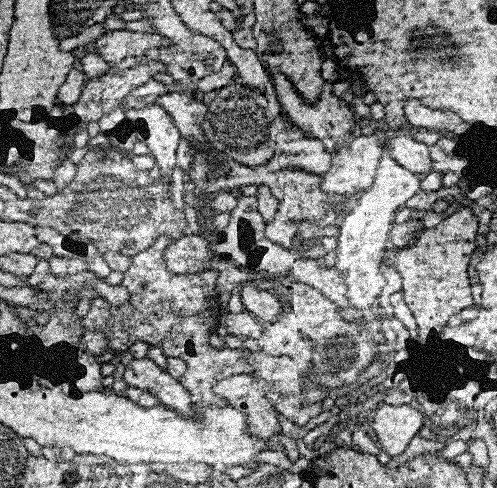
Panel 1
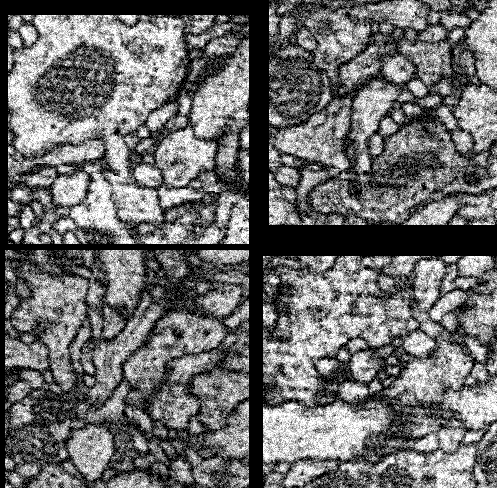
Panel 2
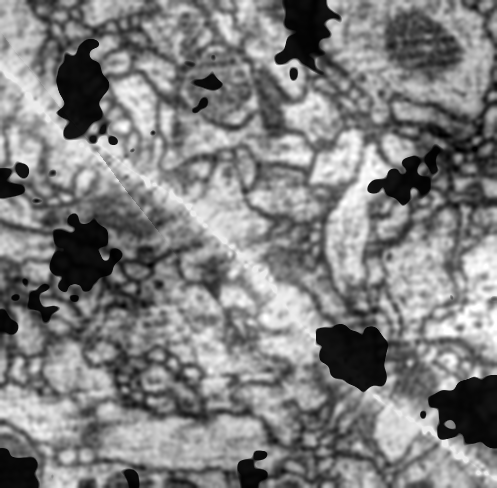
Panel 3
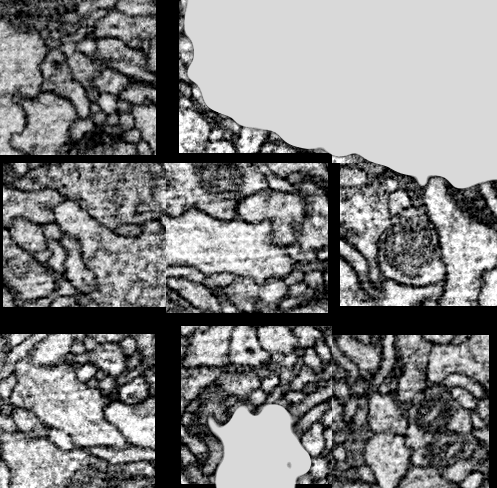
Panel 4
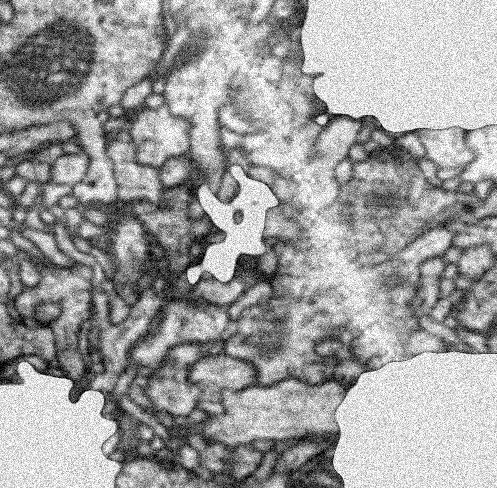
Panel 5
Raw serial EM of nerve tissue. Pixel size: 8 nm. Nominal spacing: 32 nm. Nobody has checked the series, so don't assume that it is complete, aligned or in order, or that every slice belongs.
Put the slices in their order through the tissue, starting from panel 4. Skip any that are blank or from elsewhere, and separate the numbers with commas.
4, 5, 2, 3, 1

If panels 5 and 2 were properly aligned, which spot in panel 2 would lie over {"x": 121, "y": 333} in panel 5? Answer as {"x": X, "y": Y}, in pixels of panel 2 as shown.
{"x": 116, "y": 347}

